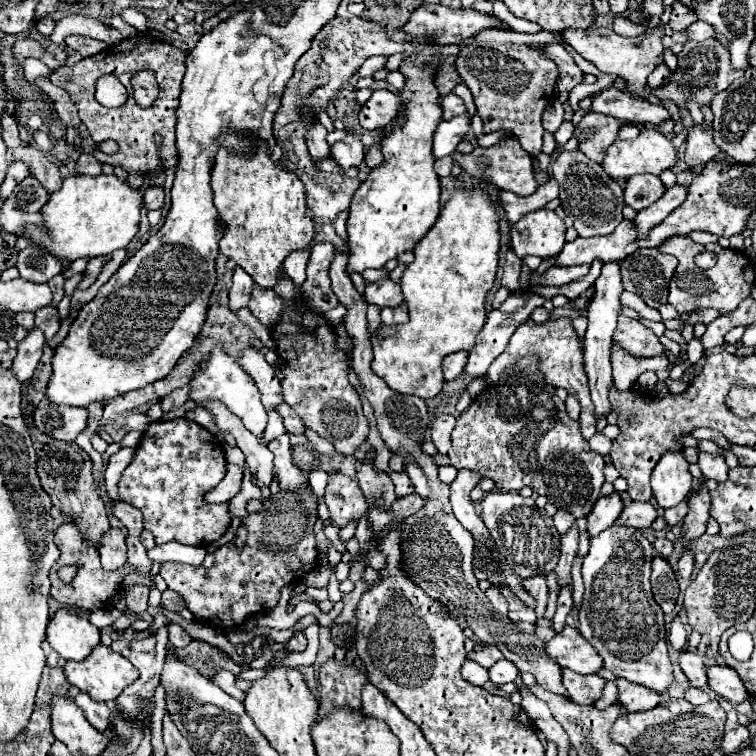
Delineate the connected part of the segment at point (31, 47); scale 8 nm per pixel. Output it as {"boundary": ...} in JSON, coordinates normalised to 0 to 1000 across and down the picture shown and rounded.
{"boundary":[[[29,52],[29,54],[24,54],[24,57],[19,60],[19,75],[26,81],[26,86],[32,83],[34,75],[48,75],[48,78],[58,81],[69,94],[79,89],[77,81],[74,81],[63,67],[58,67],[58,65],[53,62],[53,57],[45,54],[45,52]]]}

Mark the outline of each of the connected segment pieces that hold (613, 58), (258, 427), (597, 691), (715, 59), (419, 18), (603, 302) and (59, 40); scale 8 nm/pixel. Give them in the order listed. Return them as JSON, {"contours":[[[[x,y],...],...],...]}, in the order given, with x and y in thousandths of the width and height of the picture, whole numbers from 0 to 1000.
{"contours":[[[[878,9],[878,17],[873,20],[873,36],[865,36],[860,41],[852,41],[841,49],[820,49],[815,46],[807,36],[794,36],[794,38],[743,38],[741,46],[746,52],[746,57],[757,60],[762,70],[767,70],[775,81],[786,83],[796,97],[812,97],[817,102],[828,104],[828,120],[847,126],[852,118],[857,118],[854,112],[854,102],[878,81],[878,60],[876,60],[876,49],[878,49],[878,33],[886,25],[886,15],[889,9]]],[[[294,462],[280,464],[278,478],[272,480],[270,488],[262,488],[257,493],[257,501],[251,504],[251,509],[254,509],[254,515],[251,515],[251,528],[254,530],[265,530],[265,533],[267,530],[280,530],[280,528],[294,530],[312,552],[320,554],[323,565],[333,575],[344,578],[349,573],[352,560],[354,560],[354,546],[352,546],[352,541],[344,530],[344,517],[341,517],[339,507],[331,501],[331,496],[317,483],[312,483],[312,475],[302,472]]],[[[746,885],[746,909],[754,917],[754,927],[765,933],[786,933],[796,922],[802,898],[794,893],[767,893]]],[[[937,52],[937,54],[926,54],[926,57],[907,54],[905,57],[905,67],[897,75],[897,83],[899,83],[899,91],[894,97],[894,107],[902,115],[902,120],[889,120],[889,110],[886,110],[881,115],[873,115],[868,120],[868,128],[889,131],[894,139],[902,139],[902,142],[905,142],[907,134],[921,134],[926,142],[929,139],[939,139],[939,134],[942,134],[942,128],[947,123],[963,118],[971,104],[984,99],[984,94],[971,91],[966,86],[963,65],[952,54],[947,54],[947,52]]],[[[558,7],[553,9],[542,28],[534,33],[534,44],[545,46],[545,49],[563,49],[577,54],[579,60],[614,60],[616,52],[627,49],[630,44],[640,41],[640,38],[664,38],[672,41],[675,36],[661,28],[656,20],[643,20],[627,12],[598,12],[598,9],[587,9],[587,7]]],[[[810,345],[796,351],[796,361],[791,372],[786,374],[788,390],[778,406],[778,435],[775,435],[775,456],[772,456],[772,483],[775,483],[775,496],[780,507],[780,520],[783,530],[788,536],[788,549],[802,549],[807,546],[807,533],[804,533],[804,515],[810,509],[810,488],[807,488],[807,456],[810,456],[810,443],[815,435],[815,422],[823,414],[823,403],[817,398],[820,388],[825,385],[823,380],[823,364],[820,364],[820,351],[823,345]]],[[[87,20],[85,25],[79,25],[74,30],[71,44],[66,46],[66,54],[74,60],[82,60],[90,46],[114,46],[122,52],[132,52],[146,62],[164,52],[159,41],[143,38],[135,28],[116,22],[116,20]]]]}

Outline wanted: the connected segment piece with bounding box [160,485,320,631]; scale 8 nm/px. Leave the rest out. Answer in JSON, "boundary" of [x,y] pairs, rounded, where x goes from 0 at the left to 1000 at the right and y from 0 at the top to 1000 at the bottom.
{"boundary":[[[410,642],[392,649],[368,649],[347,663],[347,673],[341,679],[328,679],[317,689],[328,702],[320,724],[312,724],[307,713],[283,729],[283,750],[270,753],[267,747],[254,750],[243,745],[217,745],[212,750],[212,761],[222,779],[230,779],[243,790],[257,821],[275,824],[294,835],[315,829],[323,819],[362,806],[373,776],[421,750],[421,726],[415,716],[421,665],[423,660],[415,655]]]}

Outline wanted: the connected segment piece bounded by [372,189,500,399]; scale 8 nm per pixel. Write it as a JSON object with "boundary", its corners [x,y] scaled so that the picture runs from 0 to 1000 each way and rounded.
{"boundary":[[[606,250],[595,266],[585,274],[579,292],[566,306],[566,311],[550,321],[548,345],[534,356],[532,388],[540,403],[542,425],[537,430],[511,433],[505,430],[492,440],[492,491],[505,499],[521,517],[542,520],[556,528],[571,528],[582,520],[587,509],[585,475],[601,464],[622,464],[630,454],[630,443],[638,438],[643,425],[643,390],[653,380],[653,366],[659,358],[659,332],[661,332],[661,287],[638,250]]]}

